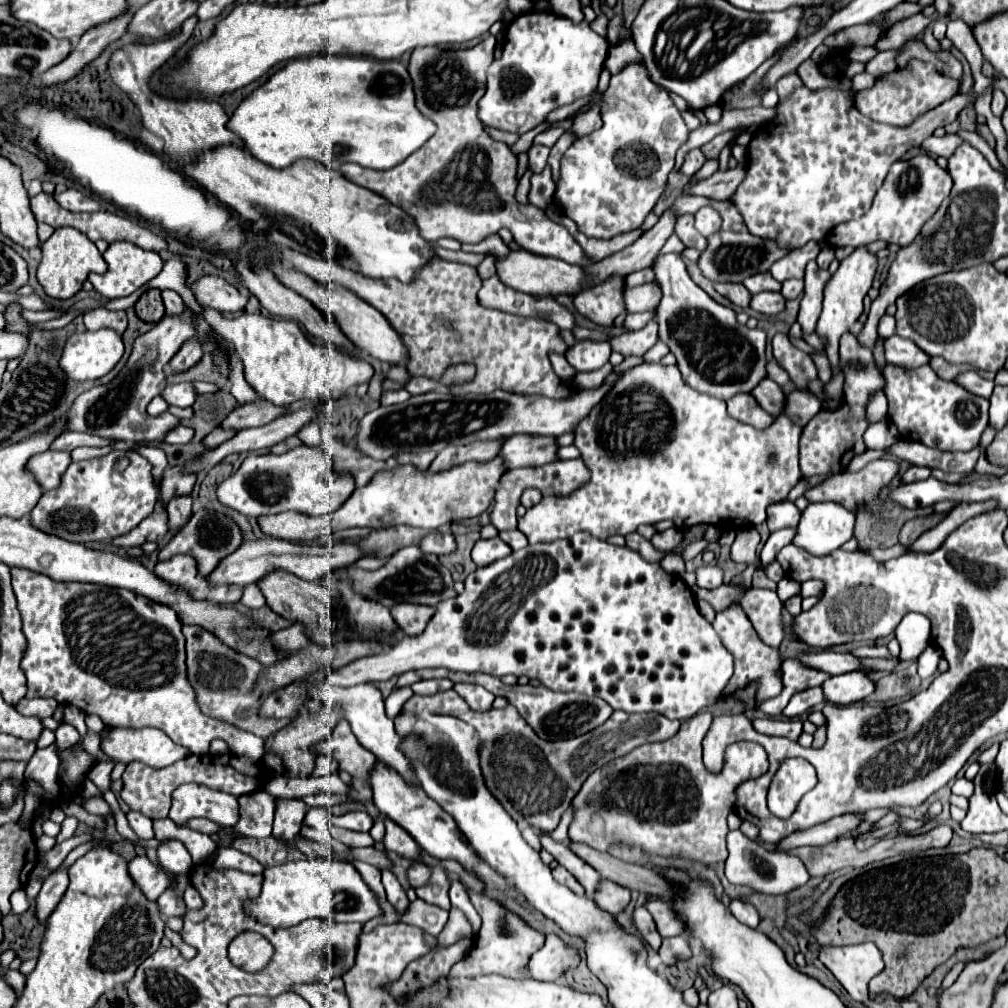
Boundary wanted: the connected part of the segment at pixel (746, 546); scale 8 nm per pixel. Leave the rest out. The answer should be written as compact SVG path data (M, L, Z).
M740 528L736 532L736 540L732 544L732 560L734 562L756 562L756 546L760 544L760 534L756 528Z

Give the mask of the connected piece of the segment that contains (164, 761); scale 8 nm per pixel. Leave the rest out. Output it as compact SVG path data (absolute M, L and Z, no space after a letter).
M106 728L106 736L102 740L102 750L108 756L112 756L116 762L128 764L132 760L140 760L152 768L164 768L164 766L170 766L176 760L182 760L184 756L188 756L186 748L180 748L168 736L164 736L164 732L160 732L156 728Z

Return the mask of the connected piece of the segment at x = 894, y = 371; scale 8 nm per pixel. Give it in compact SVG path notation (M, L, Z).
M900 366L884 368L888 416L900 430L904 440L920 442L928 448L946 452L968 452L978 446L982 432L988 426L988 400L974 396L954 382L940 380L930 366L904 372Z

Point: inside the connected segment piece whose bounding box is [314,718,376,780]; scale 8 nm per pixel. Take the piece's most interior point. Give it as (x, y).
(341, 745)

